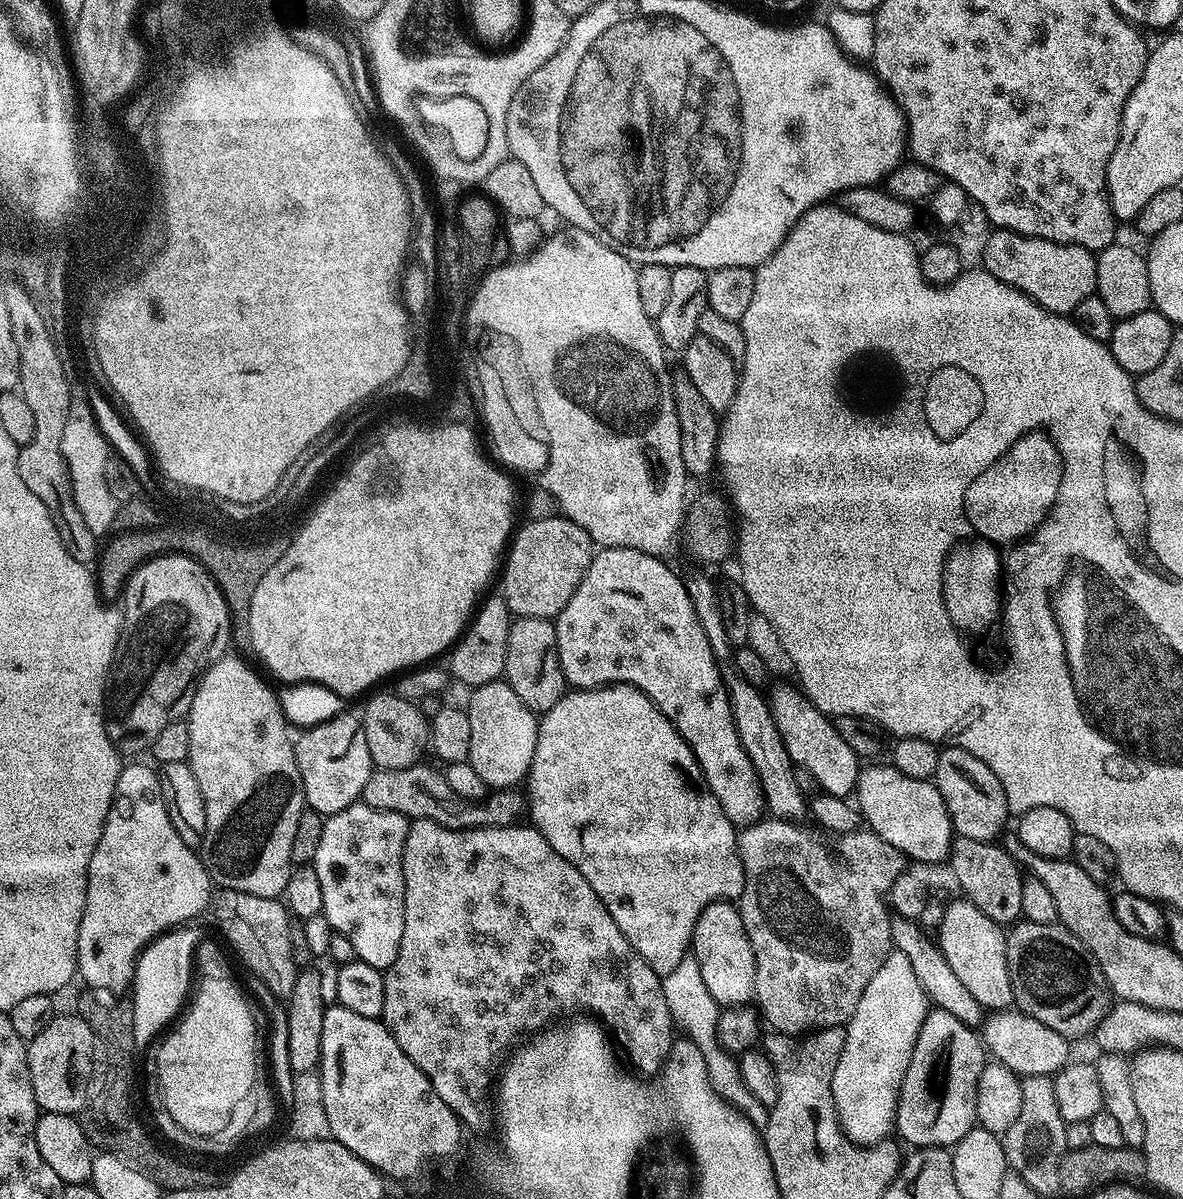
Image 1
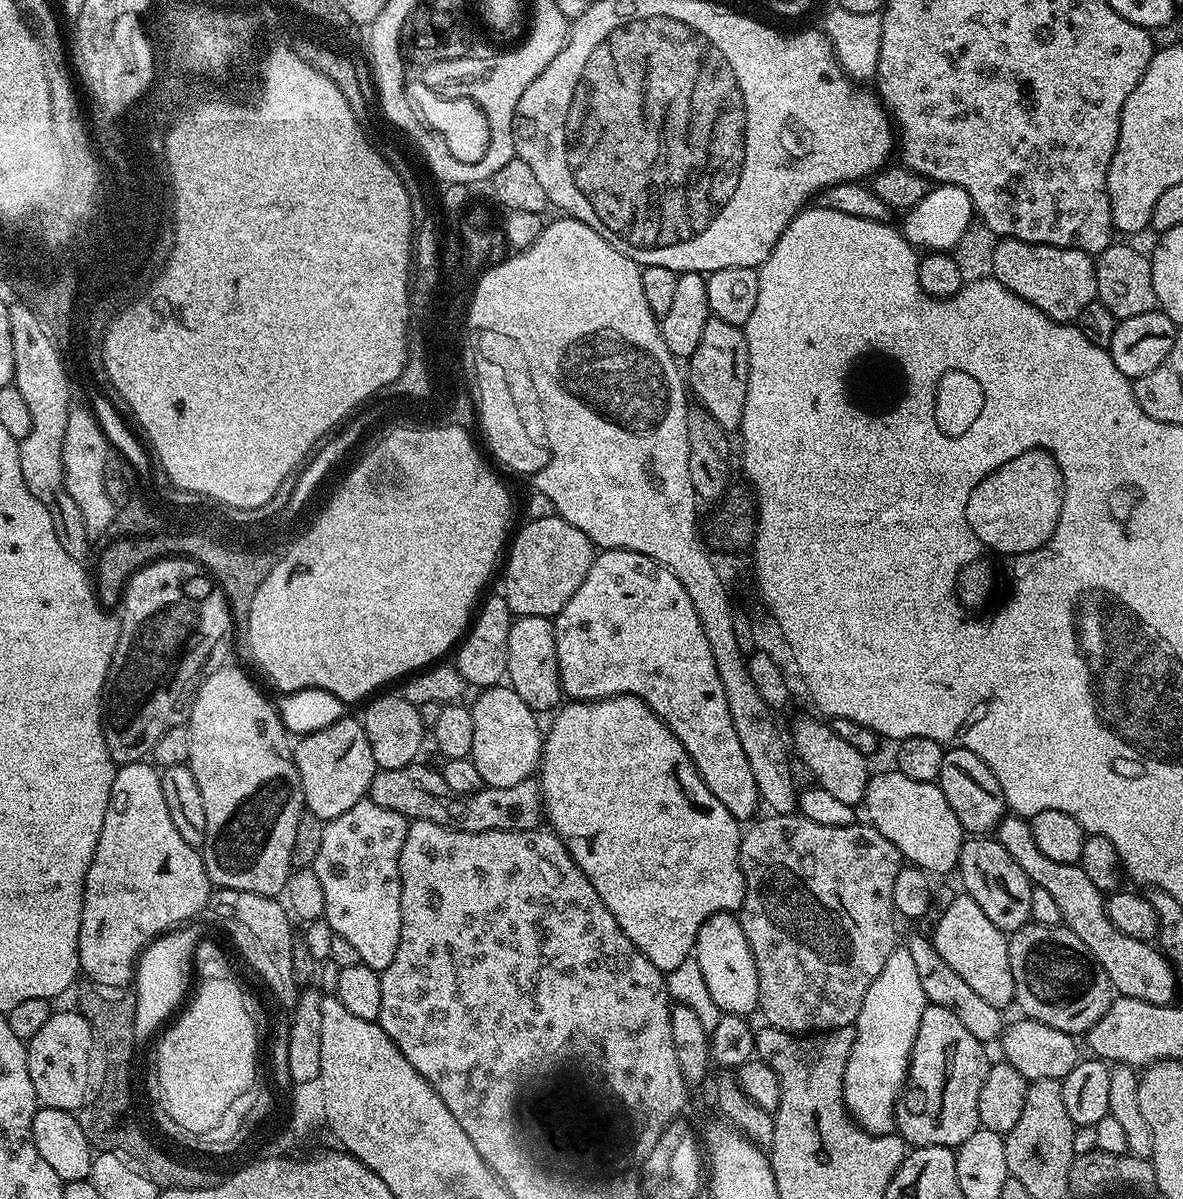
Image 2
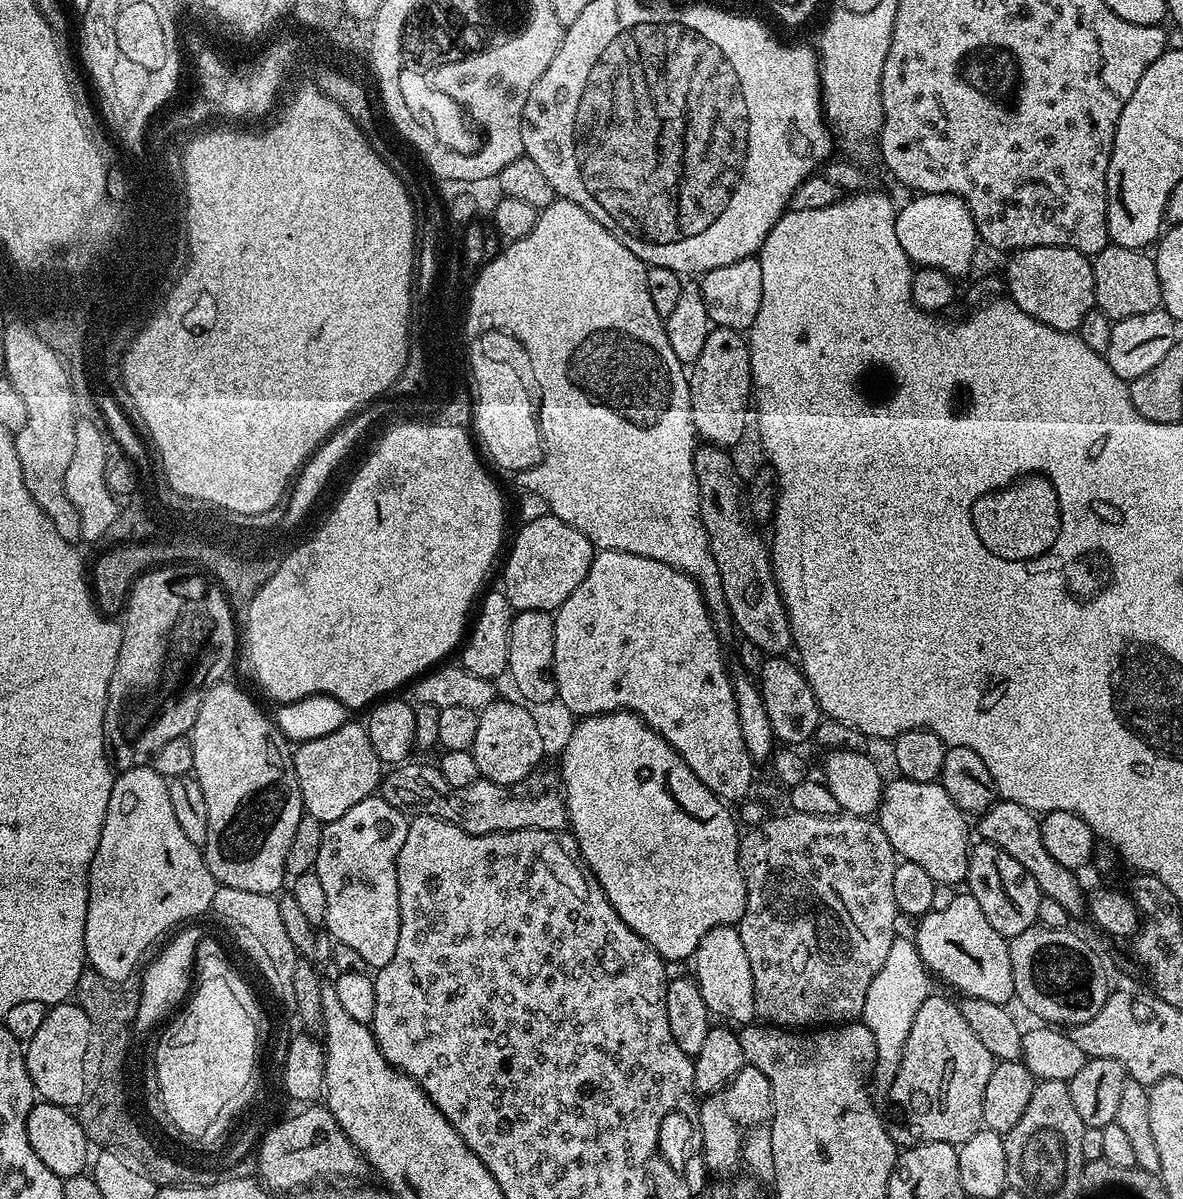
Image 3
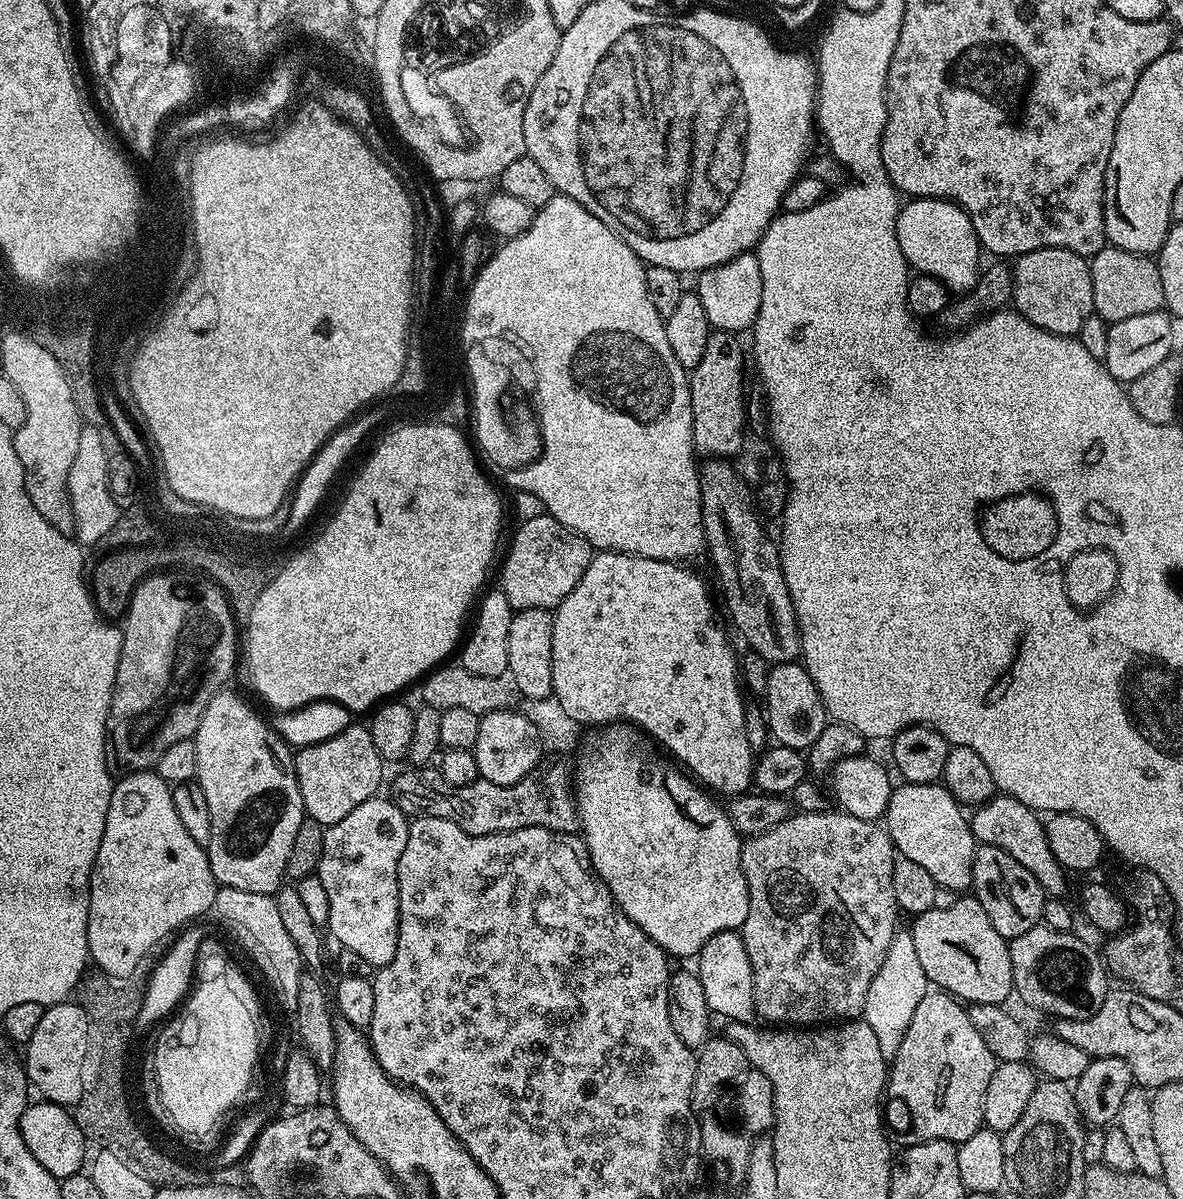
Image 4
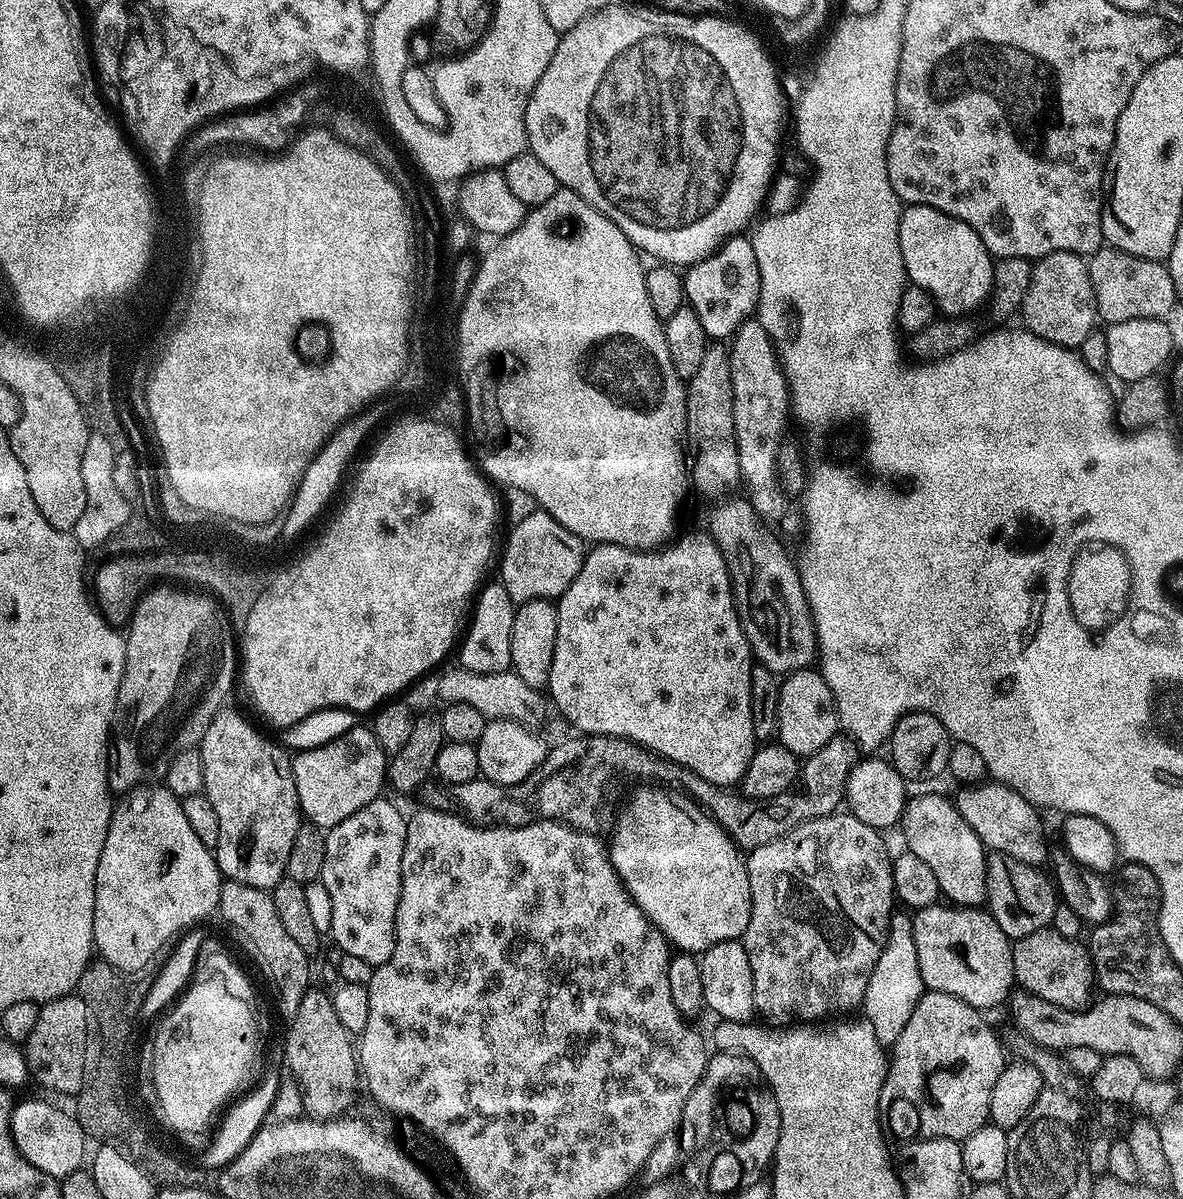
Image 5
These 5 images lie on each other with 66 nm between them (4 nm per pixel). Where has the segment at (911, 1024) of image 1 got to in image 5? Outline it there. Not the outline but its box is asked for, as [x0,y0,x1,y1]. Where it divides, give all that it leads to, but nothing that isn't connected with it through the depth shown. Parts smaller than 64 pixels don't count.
[862,915,926,1046]

